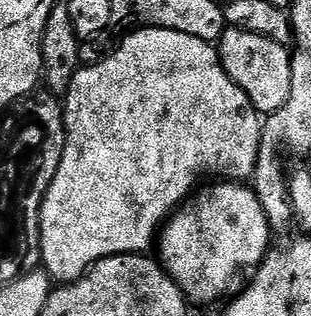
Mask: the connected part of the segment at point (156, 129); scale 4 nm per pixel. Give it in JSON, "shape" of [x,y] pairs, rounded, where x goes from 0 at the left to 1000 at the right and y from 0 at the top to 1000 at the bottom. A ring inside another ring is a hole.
{"shape":[[[453,89],[415,98],[402,114],[412,117],[376,152],[370,142],[312,203],[267,206],[251,234],[238,234],[203,320],[209,411],[219,418],[212,475],[196,525],[186,528],[186,551],[177,554],[129,655],[135,848],[180,892],[228,892],[254,873],[273,873],[289,848],[344,810],[473,801],[476,782],[505,769],[508,737],[524,725],[540,687],[617,617],[633,592],[630,570],[653,557],[682,557],[669,563],[785,576],[807,560],[830,513],[839,358],[826,354],[804,310],[740,247],[740,234],[727,234],[727,222],[707,206],[704,161],[672,130],[543,89]]]}

